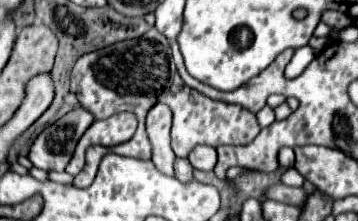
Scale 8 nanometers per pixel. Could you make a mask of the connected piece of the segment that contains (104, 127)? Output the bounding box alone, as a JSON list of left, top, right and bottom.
[66,112,136,176]

